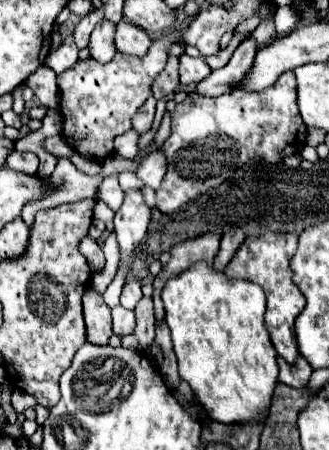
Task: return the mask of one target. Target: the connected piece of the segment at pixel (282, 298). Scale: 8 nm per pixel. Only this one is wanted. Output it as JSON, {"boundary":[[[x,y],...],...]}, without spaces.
{"boundary":[[[266,232],[262,236],[254,236],[254,238],[246,238],[240,246],[240,250],[234,254],[232,262],[226,264],[226,274],[232,278],[246,278],[252,280],[256,284],[260,284],[266,292],[266,300],[268,300],[268,308],[266,308],[266,328],[270,334],[270,340],[276,348],[276,352],[286,360],[286,362],[294,362],[298,356],[298,348],[296,348],[296,338],[294,338],[294,320],[300,314],[300,310],[304,308],[304,298],[302,292],[298,290],[298,286],[292,282],[292,272],[290,272],[290,258],[292,258],[292,250],[298,244],[298,238],[294,234],[278,234],[278,238],[274,238],[274,232]]]}

